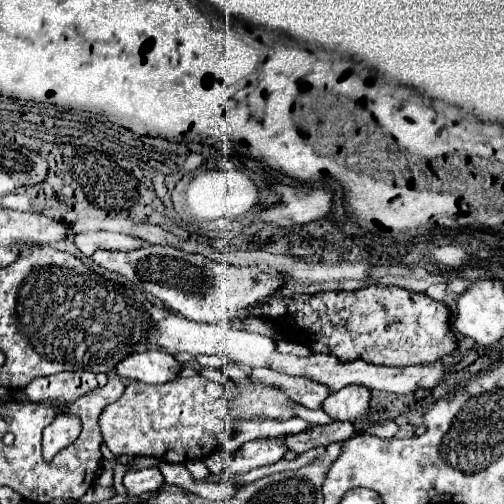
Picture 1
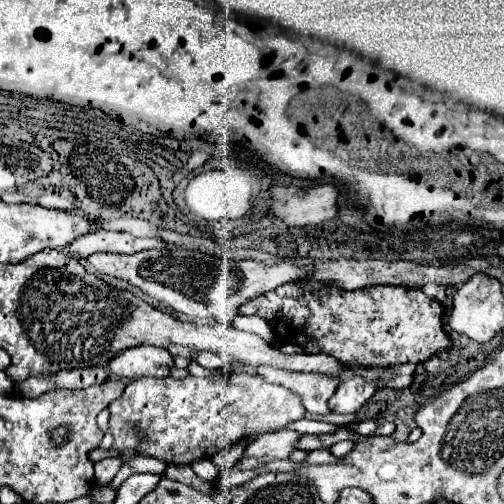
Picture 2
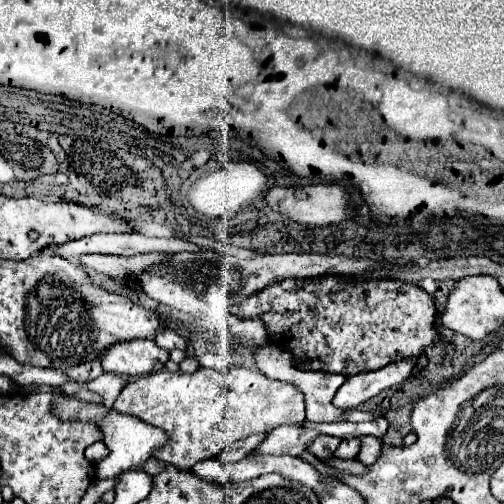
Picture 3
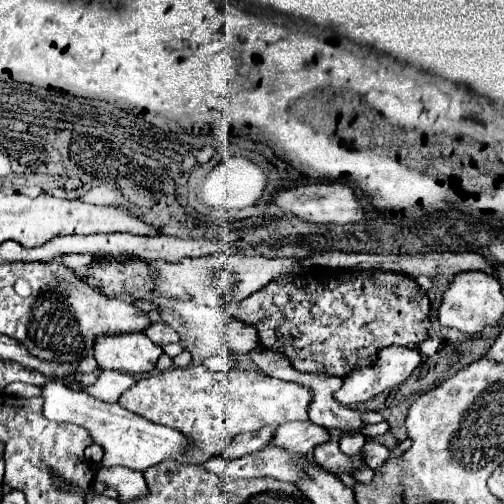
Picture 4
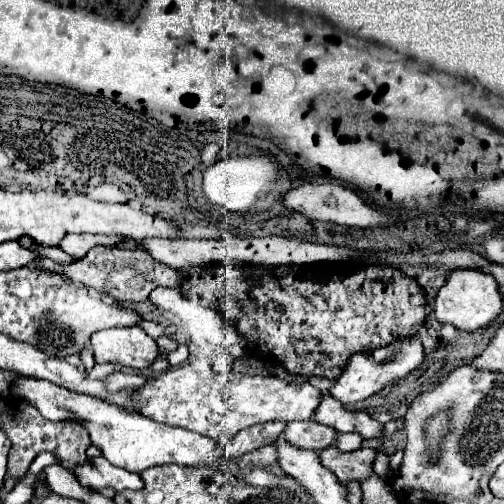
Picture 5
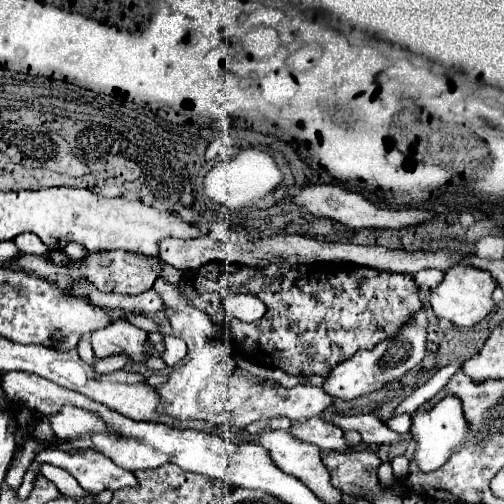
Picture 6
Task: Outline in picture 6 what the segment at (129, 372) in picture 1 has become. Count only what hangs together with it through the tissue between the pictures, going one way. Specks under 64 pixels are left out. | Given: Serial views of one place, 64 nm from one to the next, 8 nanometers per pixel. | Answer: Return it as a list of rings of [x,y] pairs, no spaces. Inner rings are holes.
[[[116,320],[110,326],[92,332],[92,348],[98,358],[126,354],[134,362],[142,362],[144,356],[148,354],[144,344],[146,332],[142,328],[132,326],[126,320]]]

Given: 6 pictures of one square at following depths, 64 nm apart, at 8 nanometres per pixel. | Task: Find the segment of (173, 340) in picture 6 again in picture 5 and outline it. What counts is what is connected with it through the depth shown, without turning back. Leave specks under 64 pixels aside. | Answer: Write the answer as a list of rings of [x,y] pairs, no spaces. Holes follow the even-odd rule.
[[[178,344],[178,348],[176,350],[172,350],[172,352],[168,352],[168,364],[174,368],[174,366],[178,366],[178,364],[182,364],[186,358],[188,358],[188,348],[186,348],[186,344]]]

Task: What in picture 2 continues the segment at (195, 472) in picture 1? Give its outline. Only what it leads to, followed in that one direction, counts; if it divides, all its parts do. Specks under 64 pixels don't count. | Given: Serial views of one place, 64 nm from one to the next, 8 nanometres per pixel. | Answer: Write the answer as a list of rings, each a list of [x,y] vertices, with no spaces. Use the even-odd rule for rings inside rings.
[[[200,460],[200,462],[192,464],[192,470],[196,472],[198,478],[202,478],[206,482],[212,482],[212,484],[216,484],[218,478],[220,478],[220,472],[218,472],[218,468],[212,460]]]

